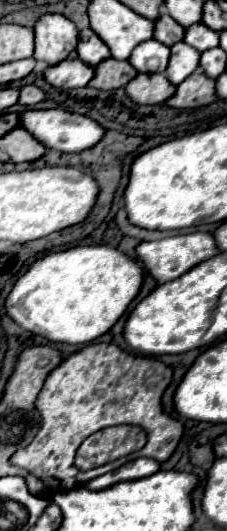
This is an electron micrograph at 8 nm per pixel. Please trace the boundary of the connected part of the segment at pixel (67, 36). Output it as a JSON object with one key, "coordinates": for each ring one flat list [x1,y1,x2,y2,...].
{"coordinates":[[42,16,34,26,34,34,34,60,42,60,48,66,70,58,70,54,78,46,78,30,74,28,74,24,70,24,70,20,66,20,66,16]]}

